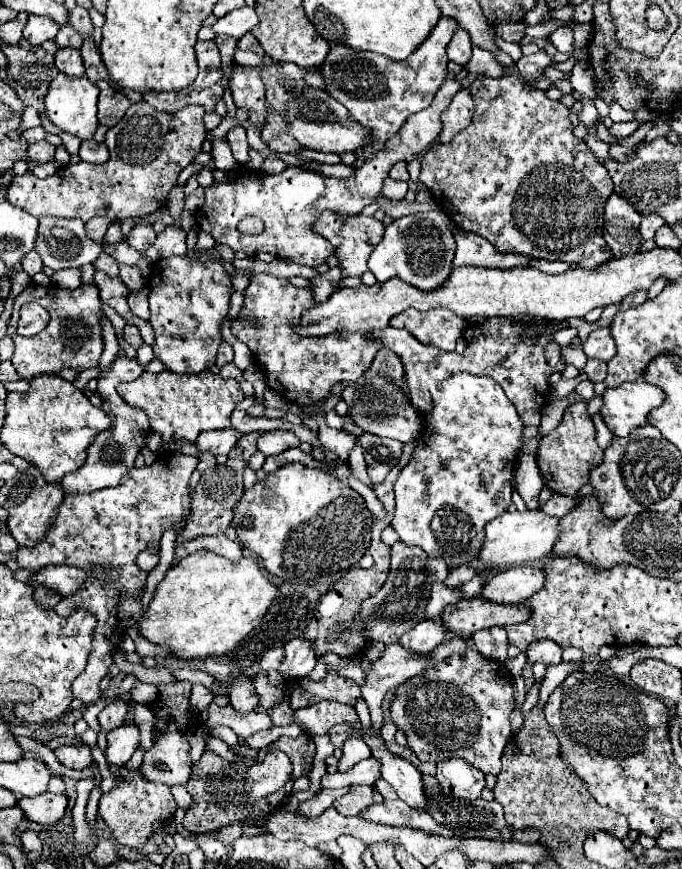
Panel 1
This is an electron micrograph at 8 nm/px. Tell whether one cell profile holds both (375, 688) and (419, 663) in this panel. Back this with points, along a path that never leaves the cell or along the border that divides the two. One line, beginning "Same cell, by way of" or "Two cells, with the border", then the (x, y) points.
Same cell, by way of (388, 681)

